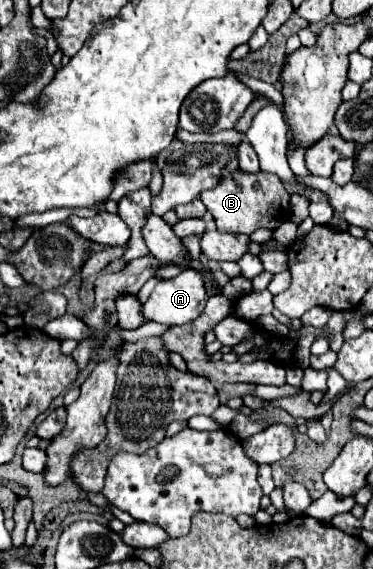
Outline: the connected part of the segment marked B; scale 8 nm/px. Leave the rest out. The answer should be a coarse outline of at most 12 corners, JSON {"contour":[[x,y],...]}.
{"contour":[[276,174],[222,176],[198,196],[220,232],[288,220]]}

